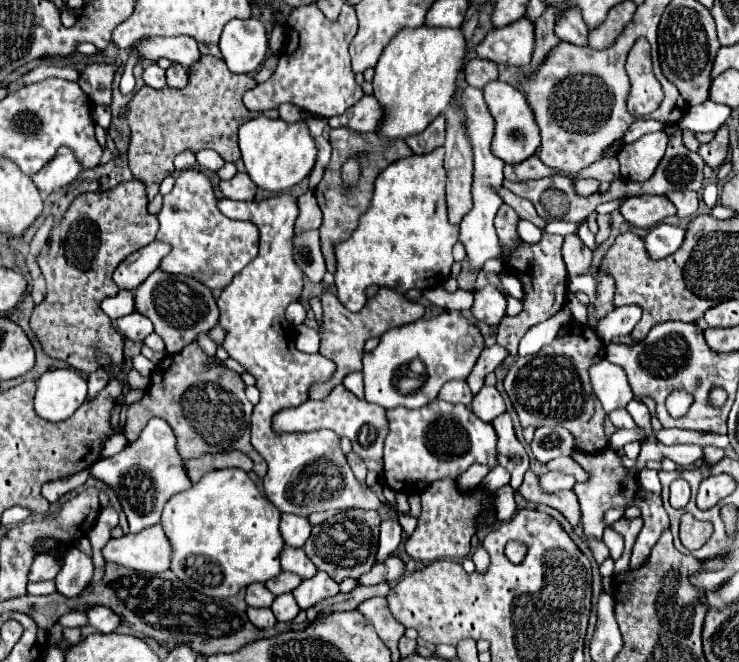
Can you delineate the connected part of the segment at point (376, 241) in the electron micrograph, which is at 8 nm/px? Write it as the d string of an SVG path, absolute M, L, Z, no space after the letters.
M438 147L424 155L410 155L406 159L400 159L400 161L388 165L376 177L372 203L370 203L368 211L360 215L358 227L354 229L352 237L348 241L334 245L336 295L348 311L356 313L364 307L366 289L370 285L388 287L402 295L410 289L424 291L424 289L434 289L434 287L444 285L444 281L450 277L450 267L454 263L452 247L458 241L458 227L448 223L444 189L446 189L444 147Z

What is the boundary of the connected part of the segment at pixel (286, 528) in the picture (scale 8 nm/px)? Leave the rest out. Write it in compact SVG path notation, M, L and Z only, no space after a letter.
M282 515L280 521L280 531L284 537L284 543L288 547L304 547L304 543L310 537L312 525L308 523L306 517L298 517L298 515Z

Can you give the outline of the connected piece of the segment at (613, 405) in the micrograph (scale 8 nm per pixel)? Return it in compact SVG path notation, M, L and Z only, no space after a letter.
M606 359L590 367L590 379L596 397L602 401L606 413L626 407L632 401L632 389L622 367L608 363Z

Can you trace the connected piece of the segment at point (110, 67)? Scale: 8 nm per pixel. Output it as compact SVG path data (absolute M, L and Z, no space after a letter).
M118 61L112 63L92 63L86 65L80 73L80 87L98 105L110 105L112 101L112 81L116 71L120 69Z

